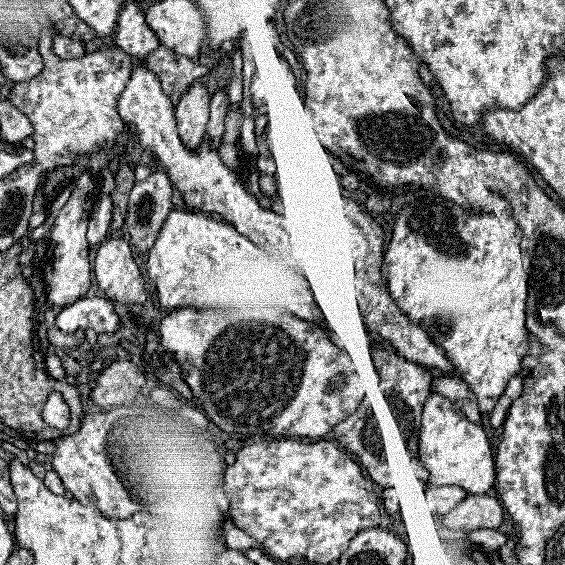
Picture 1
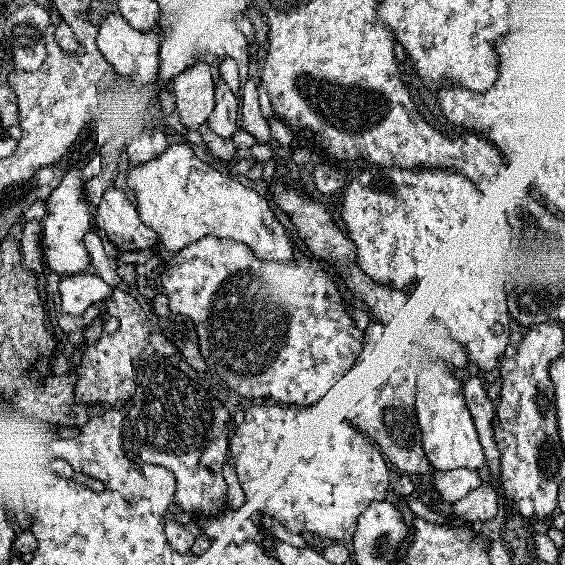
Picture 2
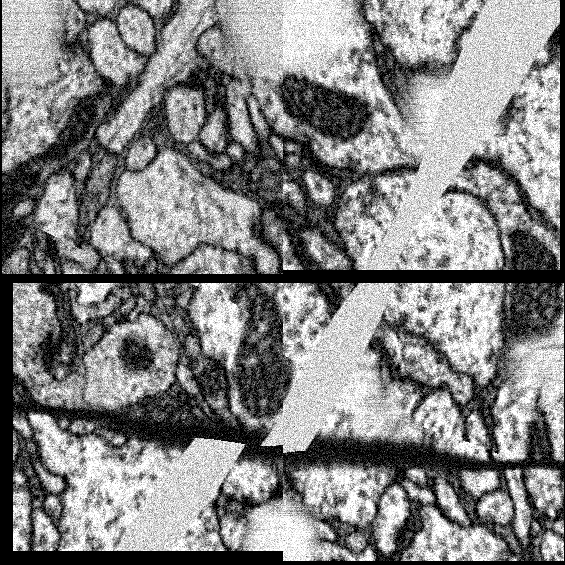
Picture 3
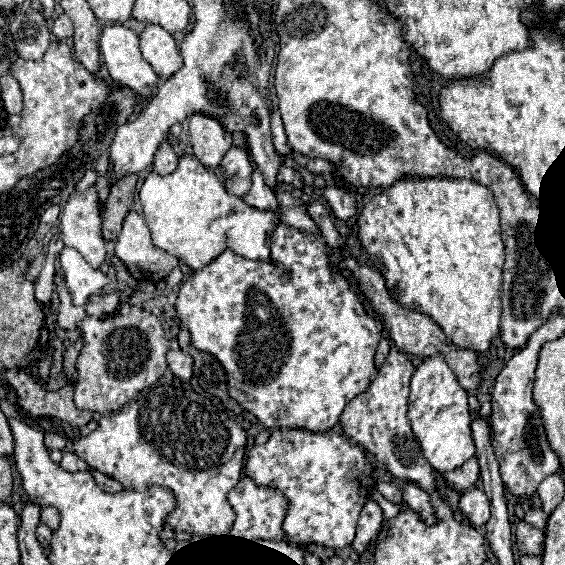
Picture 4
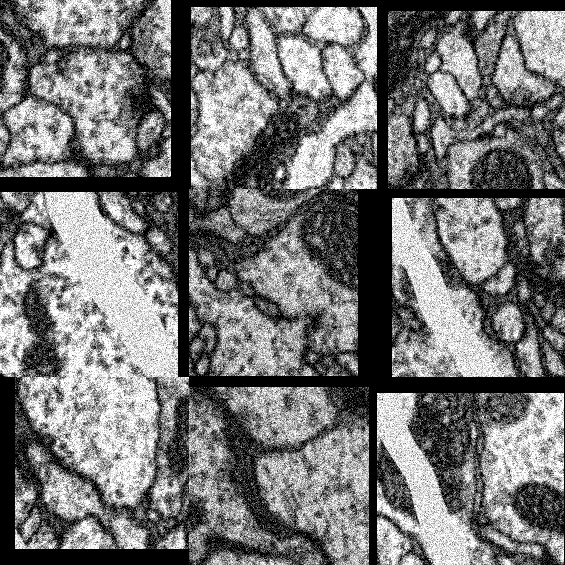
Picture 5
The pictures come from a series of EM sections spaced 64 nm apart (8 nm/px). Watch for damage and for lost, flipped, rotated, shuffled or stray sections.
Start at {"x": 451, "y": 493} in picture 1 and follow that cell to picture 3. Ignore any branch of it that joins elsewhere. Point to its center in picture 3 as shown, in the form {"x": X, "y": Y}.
{"x": 473, "y": 481}

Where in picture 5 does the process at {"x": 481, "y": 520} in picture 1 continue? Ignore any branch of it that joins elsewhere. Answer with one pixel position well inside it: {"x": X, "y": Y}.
{"x": 508, "y": 322}

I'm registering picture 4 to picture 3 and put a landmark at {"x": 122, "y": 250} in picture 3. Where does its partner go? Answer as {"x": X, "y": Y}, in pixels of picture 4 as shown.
{"x": 148, "y": 260}

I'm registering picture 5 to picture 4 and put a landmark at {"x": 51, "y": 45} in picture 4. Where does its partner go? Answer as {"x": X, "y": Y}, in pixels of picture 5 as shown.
{"x": 230, "y": 57}

